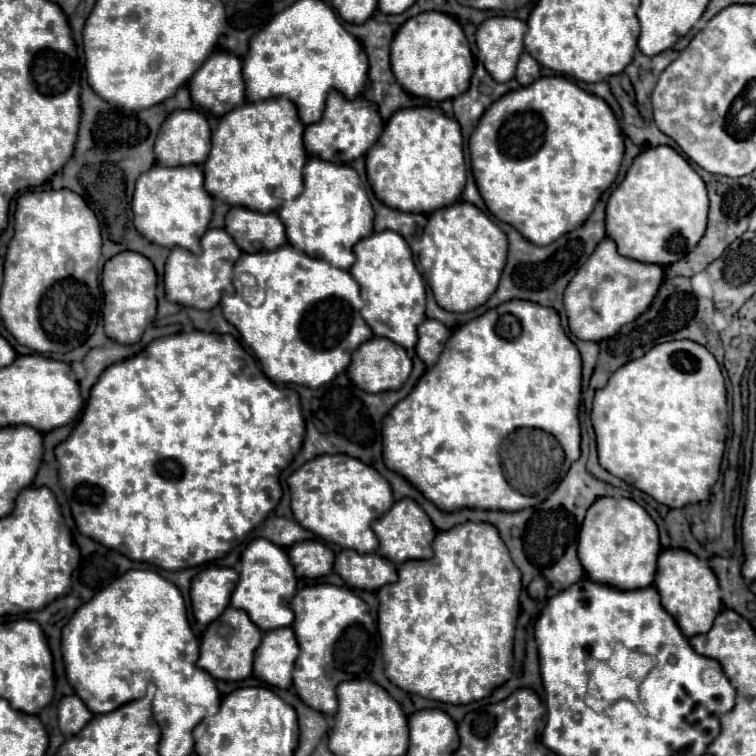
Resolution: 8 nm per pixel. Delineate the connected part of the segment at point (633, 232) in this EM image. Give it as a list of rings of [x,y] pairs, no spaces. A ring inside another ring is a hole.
[[[661,145],[655,149],[641,151],[633,159],[633,165],[629,167],[625,179],[619,183],[619,187],[611,193],[607,201],[605,229],[607,229],[607,237],[617,243],[619,255],[641,263],[655,263],[665,267],[683,259],[689,251],[695,249],[707,227],[707,209],[709,209],[709,199],[703,179],[675,149]]]

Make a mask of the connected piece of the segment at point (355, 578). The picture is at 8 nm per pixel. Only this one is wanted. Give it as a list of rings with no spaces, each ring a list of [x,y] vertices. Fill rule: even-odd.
[[[343,549],[337,555],[335,573],[341,575],[349,587],[365,591],[377,591],[397,579],[397,567],[389,559],[383,559],[377,553],[359,555],[351,549]]]

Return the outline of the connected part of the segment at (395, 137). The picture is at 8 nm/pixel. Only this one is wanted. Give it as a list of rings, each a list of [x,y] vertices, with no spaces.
[[[415,107],[397,111],[385,125],[379,141],[365,155],[367,181],[381,203],[403,213],[431,213],[459,201],[465,187],[465,157],[461,127],[441,109]]]

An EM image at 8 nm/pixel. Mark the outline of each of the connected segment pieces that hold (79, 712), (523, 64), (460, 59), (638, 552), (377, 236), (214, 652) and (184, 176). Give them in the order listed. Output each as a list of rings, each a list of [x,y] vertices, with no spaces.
[[[77,695],[63,697],[59,703],[59,729],[65,737],[73,737],[79,733],[89,721],[93,719],[93,713],[83,707],[83,701]]]
[[[527,51],[519,57],[519,65],[517,65],[517,73],[515,73],[515,79],[521,83],[521,85],[529,85],[529,83],[533,83],[535,79],[539,79],[541,77],[541,67],[539,67],[539,63],[531,57],[531,55],[527,55]]]
[[[427,11],[401,25],[391,43],[391,69],[397,83],[413,97],[431,101],[455,99],[465,93],[473,73],[473,55],[459,23],[449,15]]]
[[[601,497],[597,499],[581,525],[579,533],[579,561],[589,579],[607,583],[619,591],[643,589],[653,583],[657,557],[661,553],[659,531],[647,511],[631,499]]]
[[[381,231],[361,239],[355,247],[355,263],[349,269],[355,281],[361,285],[363,309],[361,315],[371,327],[373,335],[387,337],[405,349],[415,347],[417,327],[425,321],[425,285],[415,267],[413,253],[407,241],[395,231]]]
[[[227,607],[227,611],[223,611],[223,615],[207,627],[201,641],[201,657],[197,667],[221,681],[243,681],[251,675],[253,653],[261,643],[261,637],[263,633],[251,623],[251,619],[247,619],[245,611]]]
[[[155,165],[143,173],[135,183],[131,201],[135,229],[161,247],[183,247],[199,255],[199,239],[209,227],[213,199],[203,189],[203,169],[199,165],[187,167],[163,167]]]

